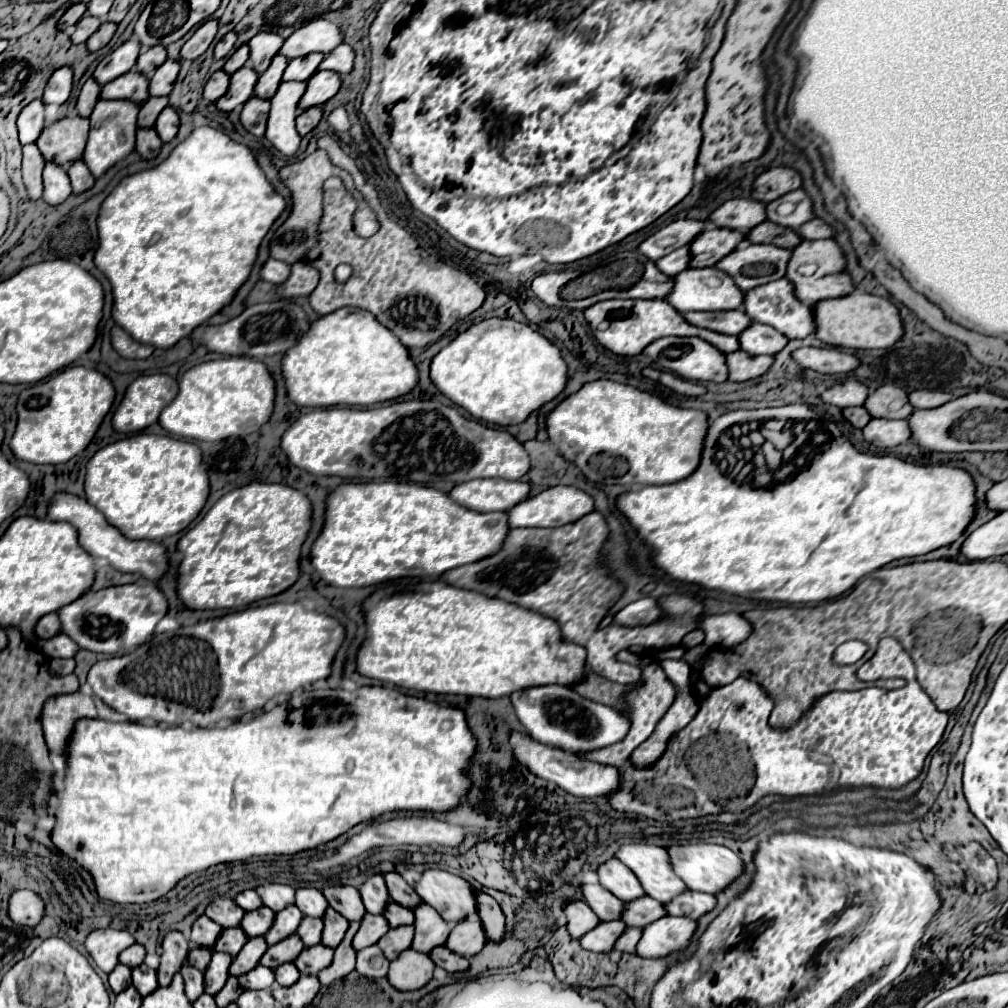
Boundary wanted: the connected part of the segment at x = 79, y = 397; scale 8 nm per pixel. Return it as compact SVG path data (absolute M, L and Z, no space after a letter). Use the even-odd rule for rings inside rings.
M71 366L49 380L29 386L17 400L17 430L11 450L19 460L33 464L65 464L83 452L99 430L105 414L115 400L115 388L107 376L97 370Z

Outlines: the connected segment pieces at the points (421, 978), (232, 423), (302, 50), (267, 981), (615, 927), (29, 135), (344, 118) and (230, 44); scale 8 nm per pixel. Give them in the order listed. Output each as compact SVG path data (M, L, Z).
M405 950L389 966L389 982L393 988L409 992L419 990L431 982L435 964L427 954L417 954L415 950Z
M221 358L193 366L179 378L177 398L161 412L159 424L177 438L215 442L257 432L273 414L275 380L261 360Z
M317 18L301 28L297 28L281 48L281 54L285 54L289 60L307 56L311 52L323 52L329 54L343 42L343 32L337 24Z
M257 966L257 970L251 970L249 974L241 976L239 982L241 982L241 986L243 986L245 990L265 990L265 988L271 988L271 986L273 986L275 974L273 974L273 970L269 970L269 968Z
M601 922L593 928L585 938L581 938L581 946L591 952L611 952L617 938L625 932L623 922Z
M41 100L31 102L21 112L21 118L17 120L17 128L19 128L21 144L37 142L37 138L41 136L41 132L45 128L45 116L43 116L43 102Z
M337 108L337 110L333 110L333 112L329 114L327 120L329 120L329 124L331 124L337 132L347 132L347 130L351 128L351 120L349 120L345 108Z
M229 32L223 36L223 40L215 46L215 60L221 60L221 58L227 58L233 48L235 48L235 42L237 42L237 34L235 32Z

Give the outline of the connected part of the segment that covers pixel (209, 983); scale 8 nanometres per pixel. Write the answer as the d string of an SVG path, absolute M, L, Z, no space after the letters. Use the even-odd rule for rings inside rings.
M213 952L209 970L205 970L205 992L215 996L227 982L229 978L229 966L233 958L225 952Z

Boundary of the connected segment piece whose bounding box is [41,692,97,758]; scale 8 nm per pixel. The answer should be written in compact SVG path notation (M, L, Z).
M83 692L63 694L61 698L53 698L53 702L47 702L41 716L41 724L49 750L65 758L75 722L81 718L97 718L93 698Z

